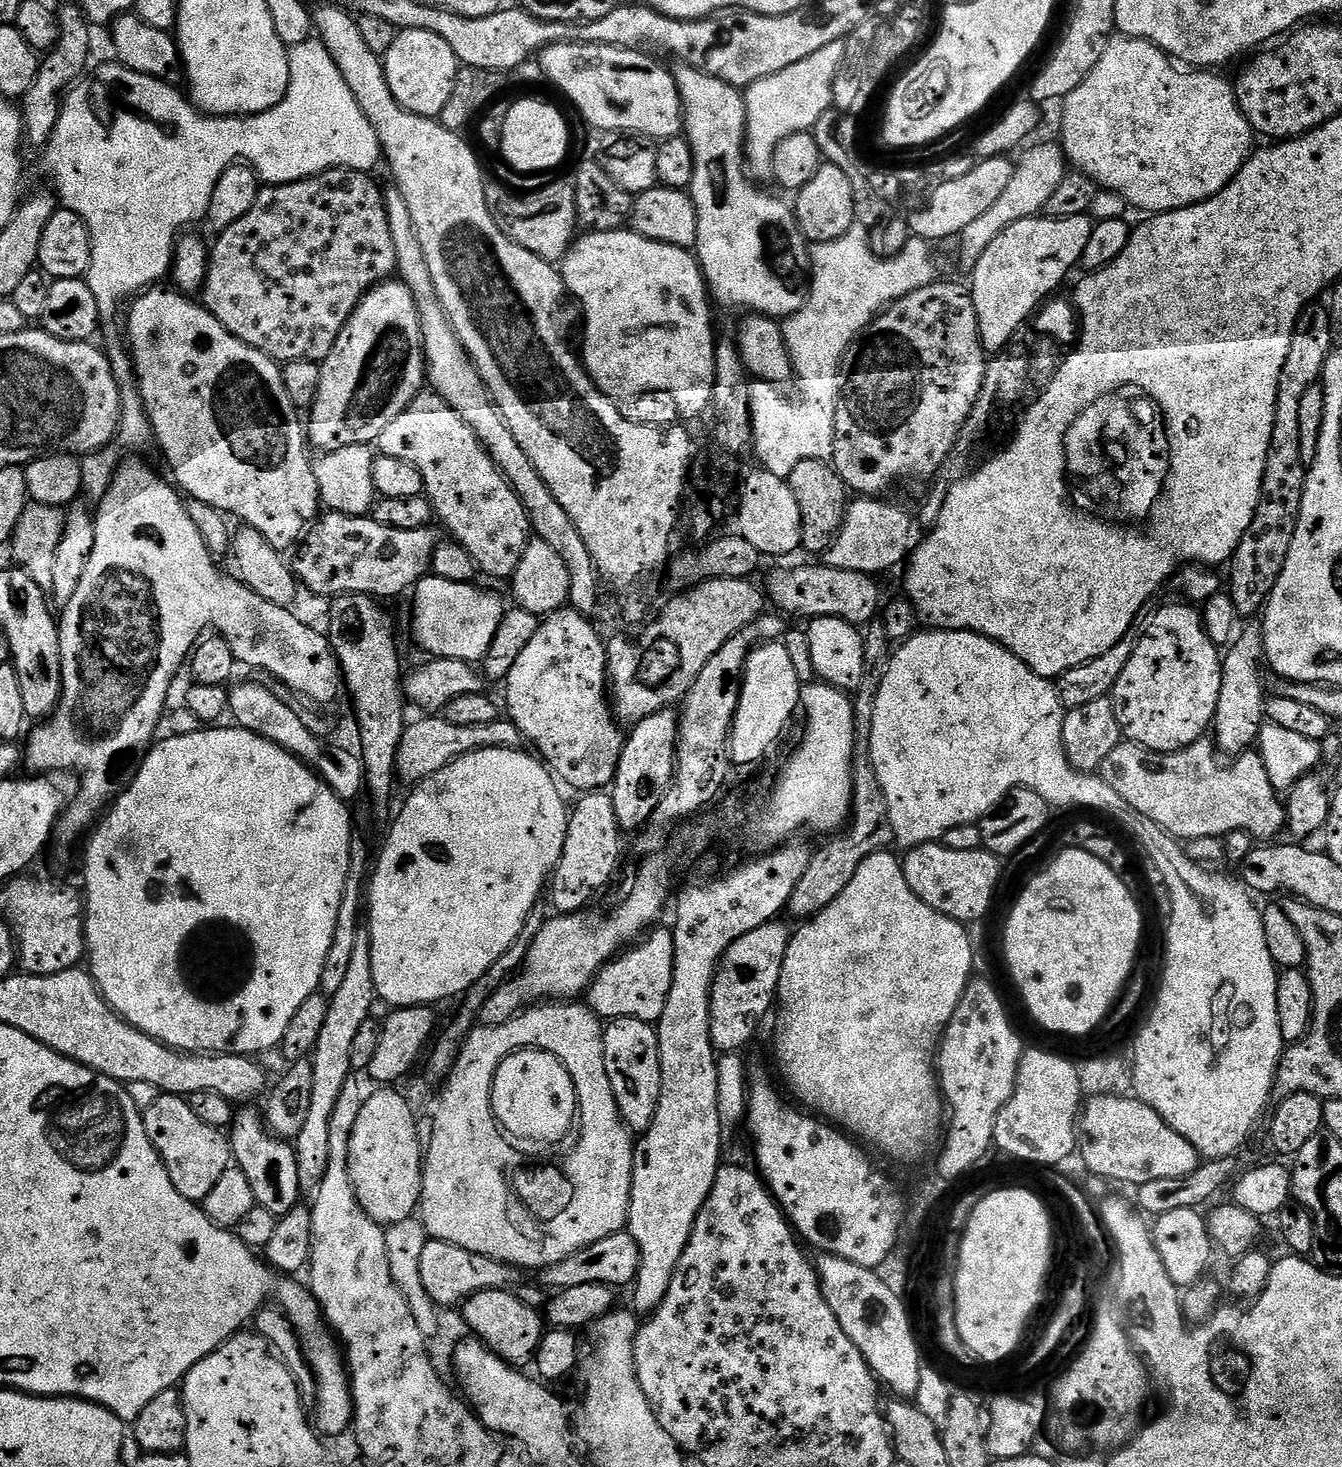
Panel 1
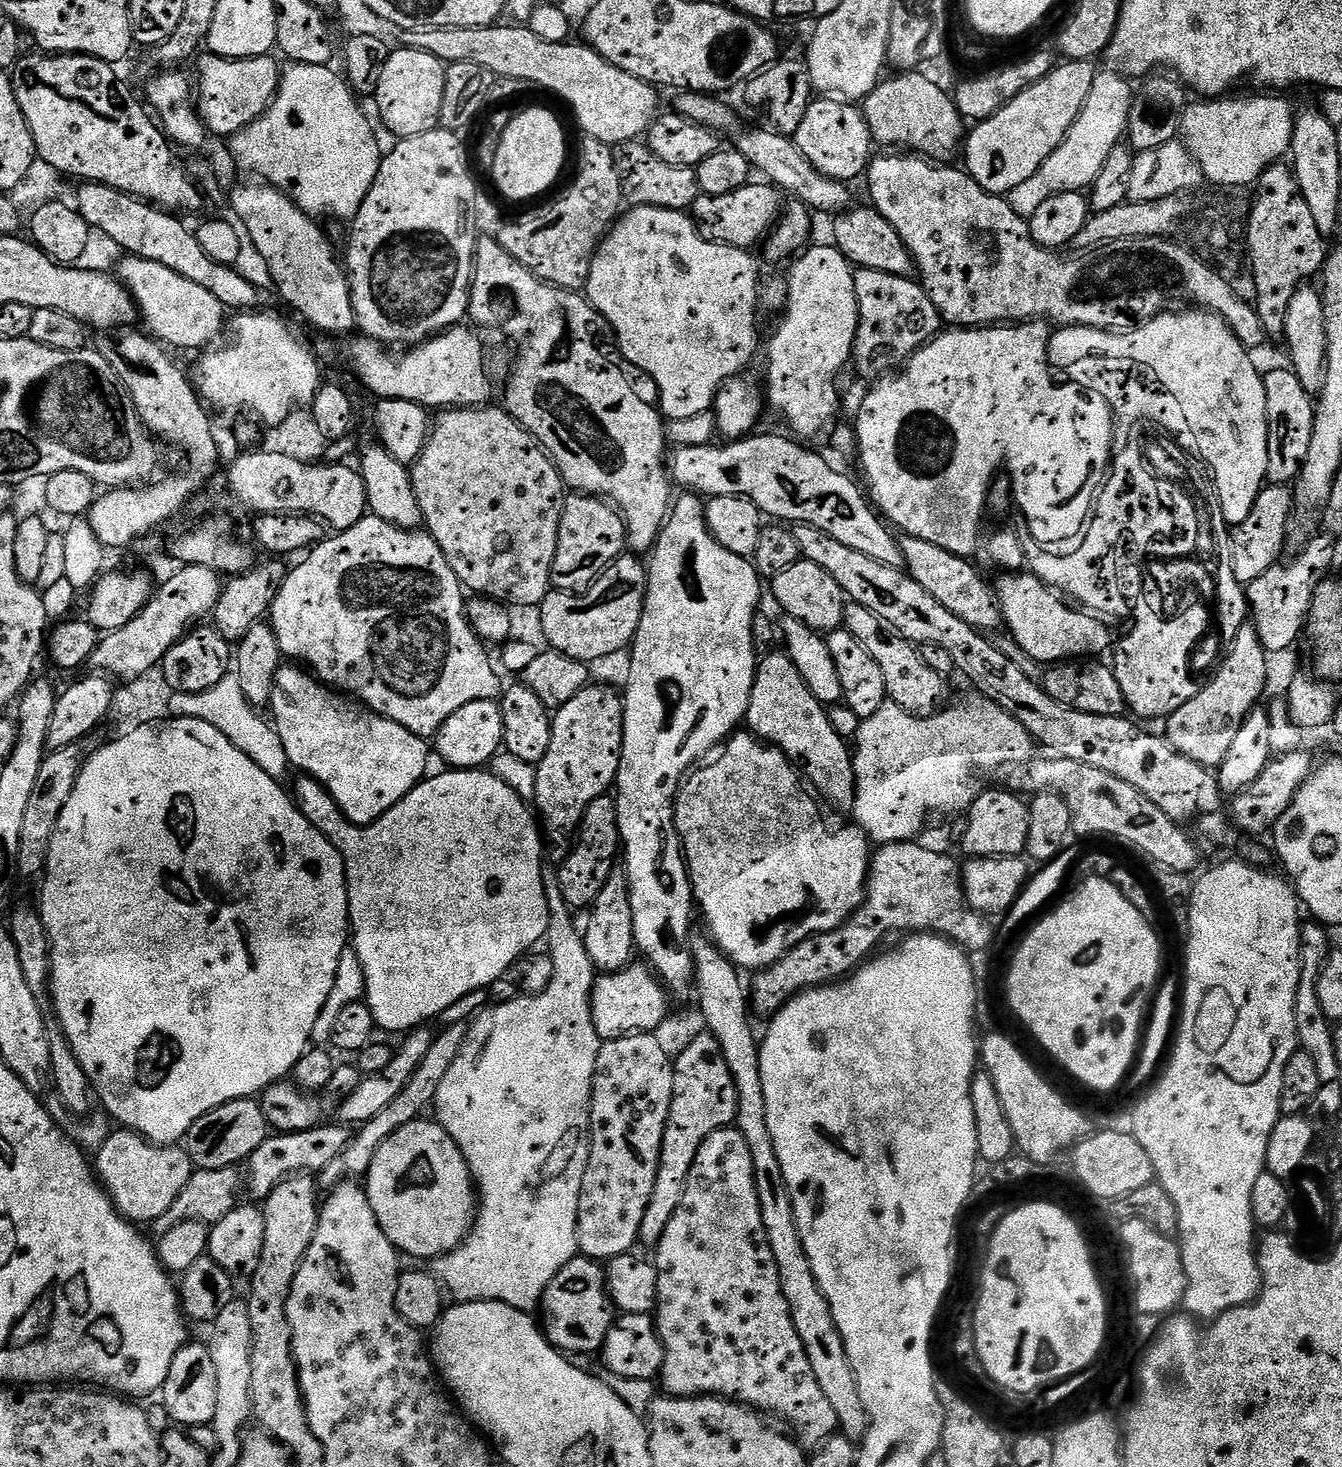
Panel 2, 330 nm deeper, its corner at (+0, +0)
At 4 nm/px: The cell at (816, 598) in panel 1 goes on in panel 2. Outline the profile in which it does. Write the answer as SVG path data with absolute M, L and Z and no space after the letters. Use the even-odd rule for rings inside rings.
M848 602L844 606L842 626L847 632L854 634L854 638L858 638L862 646L866 646L870 658L874 658L874 662L882 666L882 682L886 682L888 700L906 710L906 714L934 716L949 703L948 688L944 685L947 684L945 677L934 674L934 670L930 670L930 666L922 662L917 645L902 638L902 634L898 634L898 630L894 630L894 626L886 622L886 618L878 618L878 614L874 614L874 610L866 610L866 606Z

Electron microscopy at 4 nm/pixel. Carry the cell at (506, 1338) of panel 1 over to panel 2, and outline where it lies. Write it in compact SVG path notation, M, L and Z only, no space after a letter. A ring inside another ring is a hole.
M577 1255L576 1259L562 1266L550 1286L546 1286L538 1305L538 1316L545 1338L561 1353L599 1353L614 1323L614 1307L605 1284L605 1269L597 1261Z

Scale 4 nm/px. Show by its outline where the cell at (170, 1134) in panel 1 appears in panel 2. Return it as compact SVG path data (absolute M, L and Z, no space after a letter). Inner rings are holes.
M112 1130L105 1144L94 1152L94 1171L112 1199L112 1205L124 1219L137 1226L152 1226L174 1206L174 1198L182 1194L194 1169L183 1147L151 1144L137 1132Z

